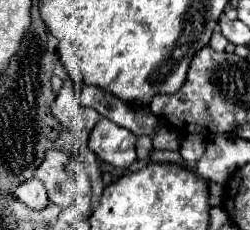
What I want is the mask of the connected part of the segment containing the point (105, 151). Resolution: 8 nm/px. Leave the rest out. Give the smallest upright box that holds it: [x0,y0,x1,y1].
[89,118,137,168]

